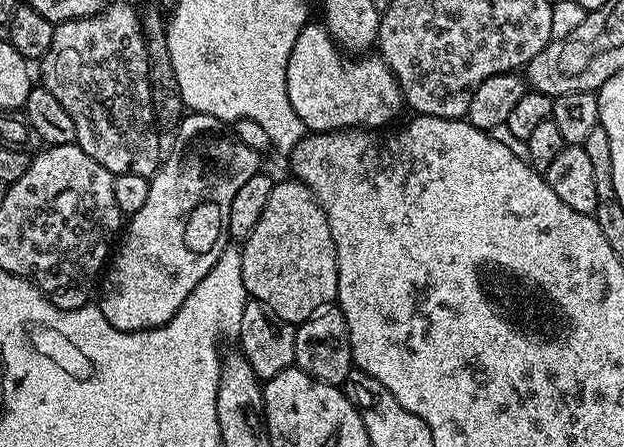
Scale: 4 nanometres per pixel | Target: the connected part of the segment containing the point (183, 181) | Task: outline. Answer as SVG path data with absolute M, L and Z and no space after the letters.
M186 114L175 132L177 140L173 143L173 152L170 155L168 152L167 158L149 179L147 202L139 208L139 213L128 216L119 246L99 283L101 312L111 325L115 325L115 329L153 331L171 321L195 285L207 277L219 257L225 254L225 248L230 246L231 201L235 201L235 193L239 193L240 187L262 170L262 156L255 149L247 149L243 141L228 134L221 135L221 130L223 124L220 119L210 115Z

